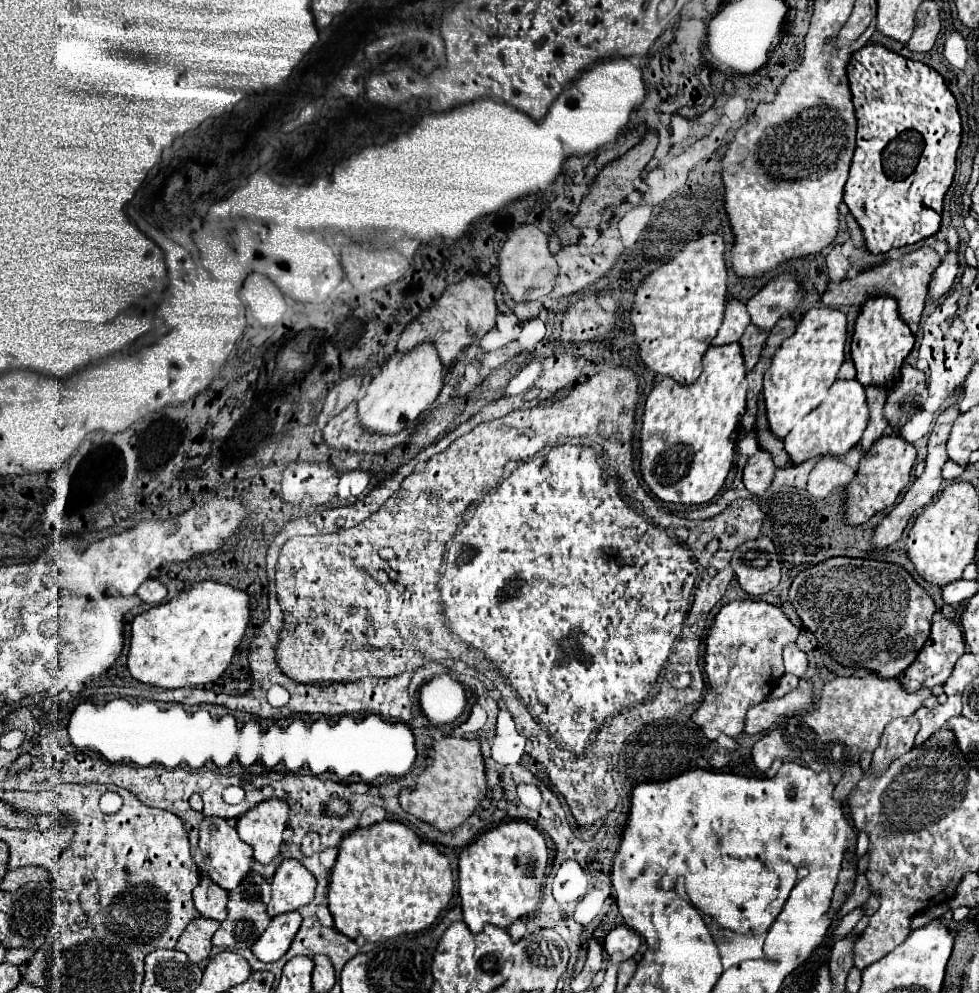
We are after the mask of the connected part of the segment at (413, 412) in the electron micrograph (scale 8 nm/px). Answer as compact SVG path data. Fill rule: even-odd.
M424 341L416 349L406 353L392 353L386 363L380 367L380 373L368 383L366 395L358 399L358 419L362 427L370 433L380 435L396 435L406 425L414 423L416 417L428 409L438 393L444 387L446 367L440 361L440 355L434 343Z

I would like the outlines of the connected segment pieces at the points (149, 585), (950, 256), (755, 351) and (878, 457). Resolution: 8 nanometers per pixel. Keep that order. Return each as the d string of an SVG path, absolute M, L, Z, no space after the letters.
M148 579L148 581L142 583L142 587L138 587L136 595L146 605L158 605L158 603L162 603L166 599L166 585L160 583L158 579Z
M958 245L950 247L948 253L944 255L944 261L938 265L932 281L930 281L930 297L938 299L946 295L956 279L958 273Z
M750 325L742 339L740 339L740 347L742 347L742 355L744 355L744 363L746 363L746 369L750 371L756 363L758 363L758 357L760 357L760 351L764 347L764 341L766 341L768 333L762 333L758 327Z
M886 435L878 439L870 447L870 451L864 453L854 479L844 489L844 523L862 525L876 513L884 511L886 507L892 507L902 489L910 483L914 461L916 461L916 449L902 437Z

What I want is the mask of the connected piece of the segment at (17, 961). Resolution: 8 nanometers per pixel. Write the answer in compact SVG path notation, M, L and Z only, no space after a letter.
M10 949L10 951L6 953L4 961L6 961L6 963L10 961L12 965L22 965L22 963L26 963L28 959L32 959L32 955L34 955L32 949Z

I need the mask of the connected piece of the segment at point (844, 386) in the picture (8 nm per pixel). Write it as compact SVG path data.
M838 379L824 399L824 403L808 413L786 437L784 437L784 449L790 455L794 463L802 463L812 457L824 457L824 455L846 455L862 437L868 423L868 407L866 407L866 395L864 387L852 379L842 381Z

